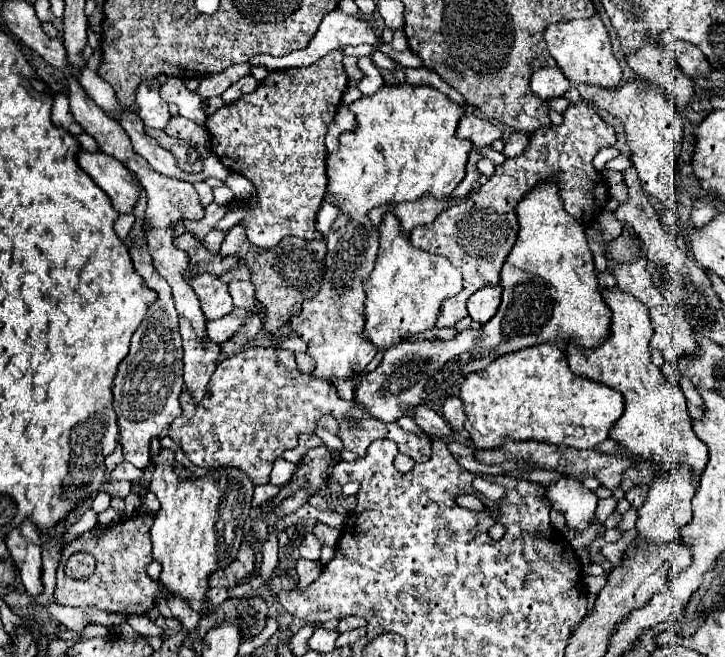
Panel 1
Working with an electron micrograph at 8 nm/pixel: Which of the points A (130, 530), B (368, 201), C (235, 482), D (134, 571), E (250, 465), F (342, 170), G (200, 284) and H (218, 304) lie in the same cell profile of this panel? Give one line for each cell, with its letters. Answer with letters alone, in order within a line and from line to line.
A D
B F
C
E
G H

